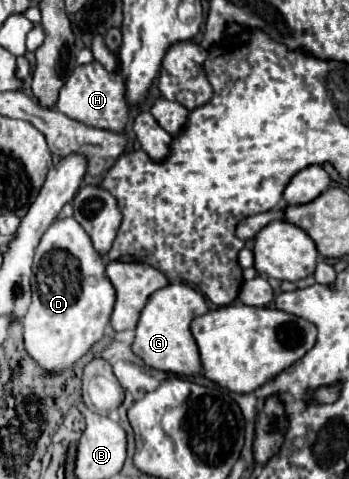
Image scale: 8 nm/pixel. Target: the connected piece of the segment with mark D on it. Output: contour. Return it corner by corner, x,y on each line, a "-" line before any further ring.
56,220
34,254
36,296
22,322
28,354
44,370
64,370
78,362
104,336
116,302
114,286
104,276
104,258
94,250
86,230
74,220

